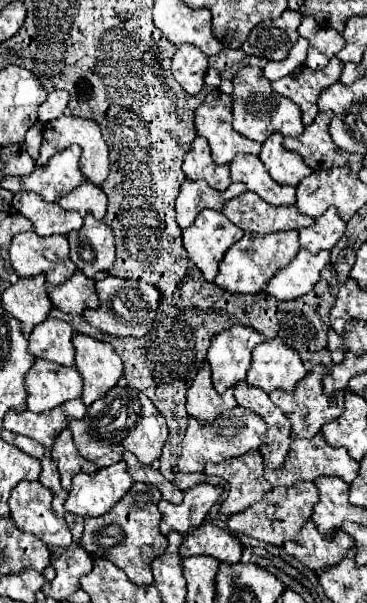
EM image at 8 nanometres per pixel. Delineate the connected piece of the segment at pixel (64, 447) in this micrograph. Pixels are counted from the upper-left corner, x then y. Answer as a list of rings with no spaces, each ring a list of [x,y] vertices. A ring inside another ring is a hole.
[[[65,429],[59,433],[59,437],[55,439],[53,443],[53,449],[51,449],[51,457],[55,459],[55,463],[59,465],[59,473],[61,473],[61,483],[65,489],[69,489],[69,481],[79,473],[93,473],[97,471],[95,463],[83,459],[79,455],[79,451],[75,449],[75,443],[73,443],[73,437],[71,437],[71,431]]]

